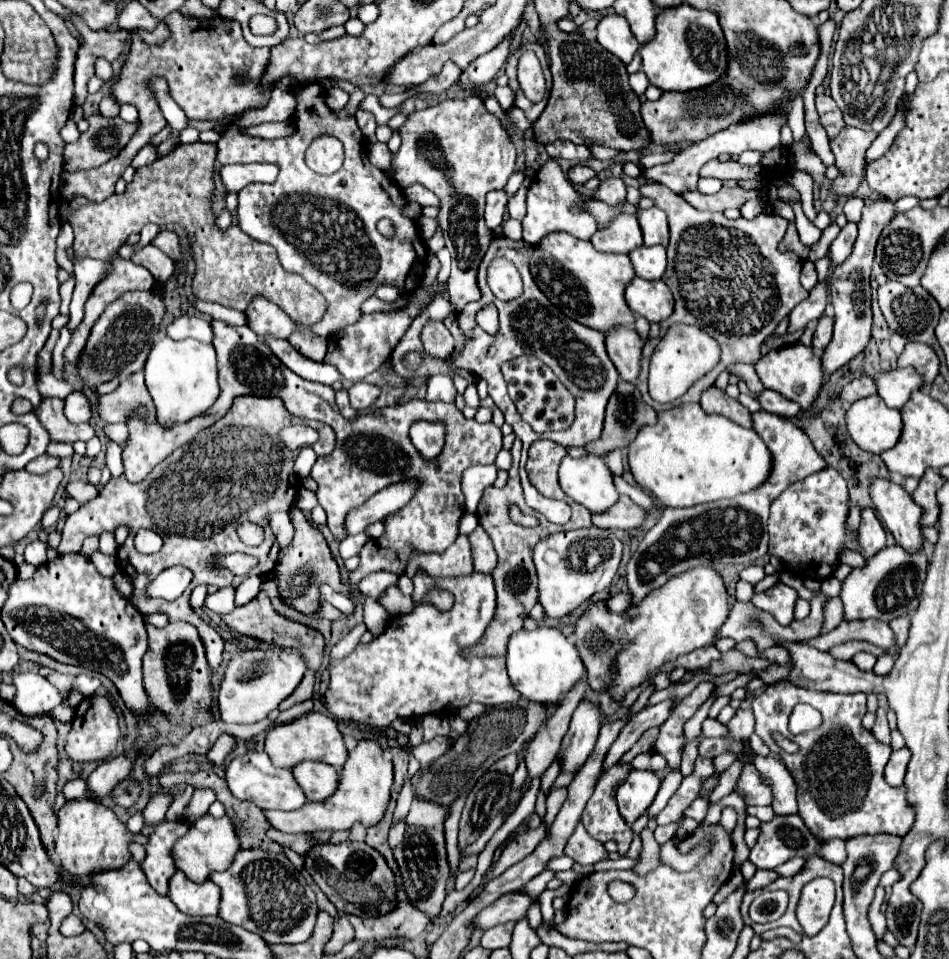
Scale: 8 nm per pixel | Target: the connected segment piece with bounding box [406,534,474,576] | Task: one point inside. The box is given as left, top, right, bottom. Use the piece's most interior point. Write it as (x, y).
(458, 558)

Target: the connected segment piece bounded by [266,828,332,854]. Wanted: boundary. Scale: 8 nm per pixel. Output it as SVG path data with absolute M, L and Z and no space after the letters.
M270 828L266 834L268 834L270 840L278 842L280 846L292 848L294 852L304 854L308 848L312 848L312 844L326 842L332 832L330 830L324 830L324 832L314 832L314 834L282 834L282 832L276 832L274 828Z

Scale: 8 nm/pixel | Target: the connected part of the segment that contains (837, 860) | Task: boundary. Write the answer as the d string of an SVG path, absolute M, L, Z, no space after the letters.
M774 816L770 822L762 824L760 830L762 830L762 834L760 834L756 846L750 850L750 858L748 858L756 868L776 868L794 856L802 856L802 858L818 856L818 858L830 860L834 864L842 864L842 860L846 856L844 840L840 840L840 838L832 838L832 840L824 840L824 842L816 840L816 836L812 836L812 832L804 826L800 816Z

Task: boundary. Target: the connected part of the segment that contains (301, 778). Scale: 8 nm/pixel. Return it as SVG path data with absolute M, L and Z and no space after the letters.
M300 762L292 768L292 776L308 800L326 800L336 790L338 772L324 762Z

